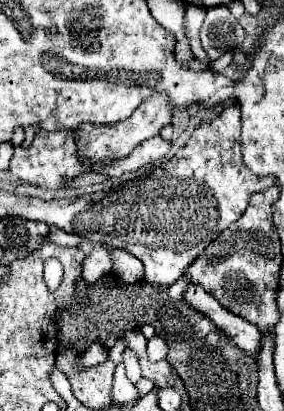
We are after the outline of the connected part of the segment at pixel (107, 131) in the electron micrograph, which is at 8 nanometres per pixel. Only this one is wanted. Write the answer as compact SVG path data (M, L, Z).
M153 95L151 99L147 99L147 103L143 103L143 107L139 107L125 121L119 121L113 125L81 123L77 127L77 141L75 141L77 151L79 151L79 161L83 163L83 167L87 171L95 171L95 169L101 169L105 165L111 165L113 161L127 157L145 139L159 135L161 127L165 127L169 123L171 123L171 109L167 107L167 99L163 99L163 95Z

